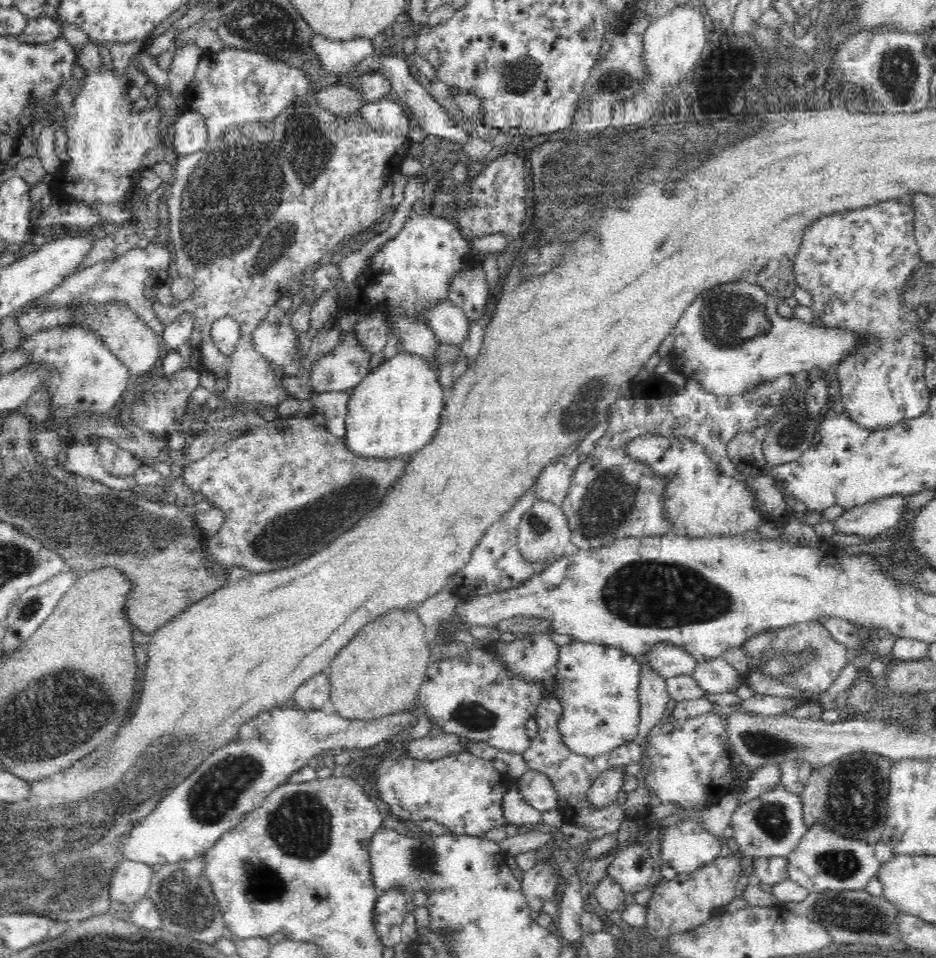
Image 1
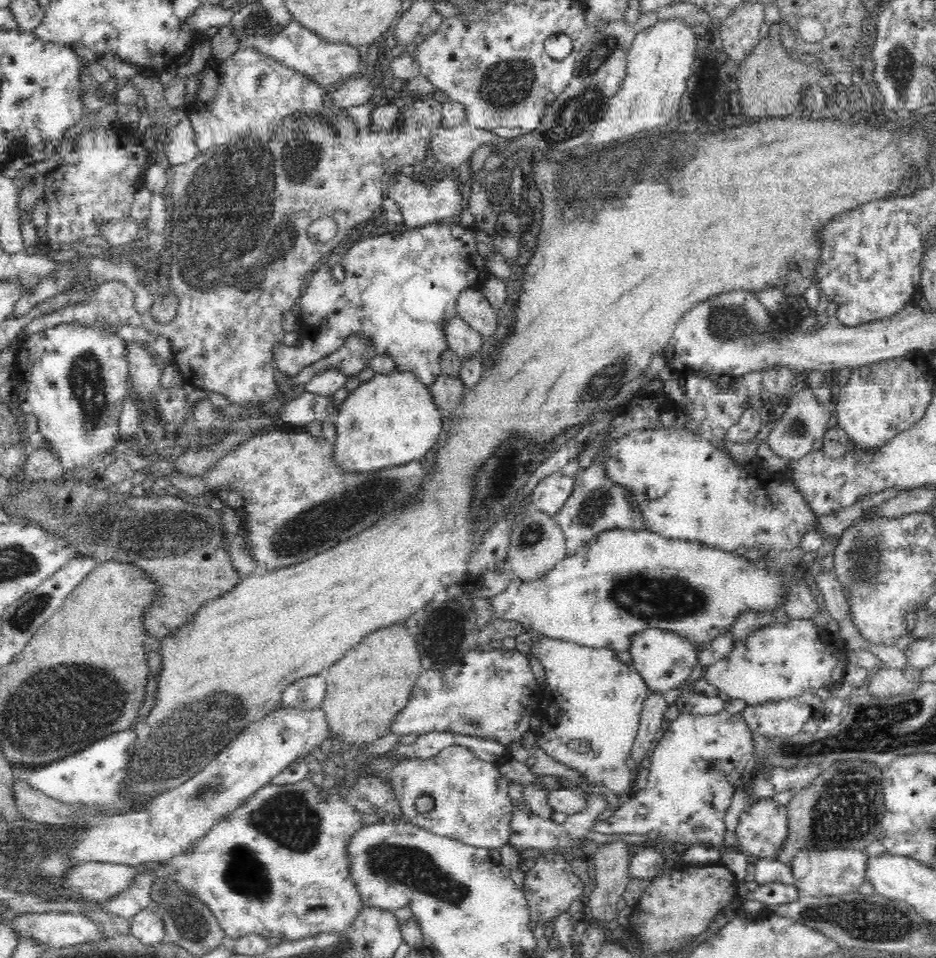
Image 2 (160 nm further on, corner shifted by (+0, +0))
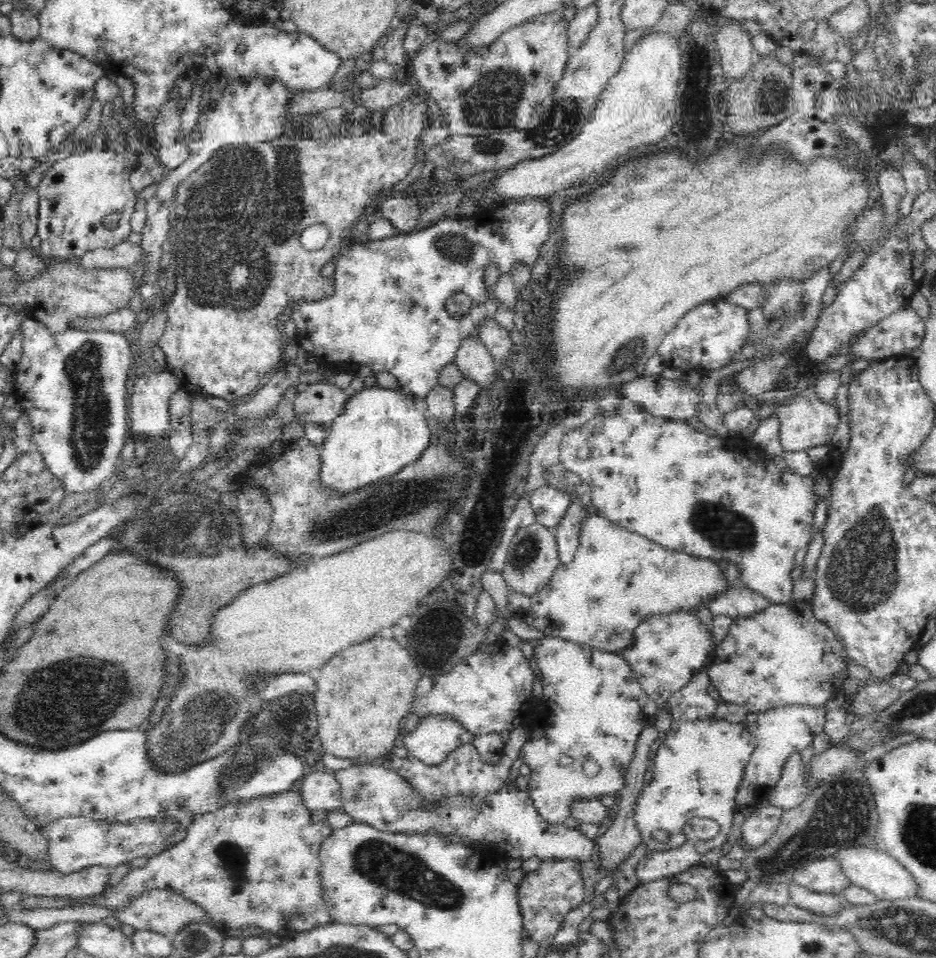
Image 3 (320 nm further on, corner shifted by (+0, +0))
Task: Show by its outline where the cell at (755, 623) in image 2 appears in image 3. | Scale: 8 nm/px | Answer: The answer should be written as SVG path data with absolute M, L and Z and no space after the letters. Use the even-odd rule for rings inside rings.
M740 585L732 588L730 592L718 594L710 604L708 604L709 615L726 615L732 618L747 618L754 614L762 613L771 602L759 592Z

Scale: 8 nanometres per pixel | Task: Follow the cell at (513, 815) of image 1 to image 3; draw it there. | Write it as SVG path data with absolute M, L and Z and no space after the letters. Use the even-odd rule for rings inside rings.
M548 635L539 639L532 662L535 670L542 673L541 700L548 712L542 724L546 736L532 736L521 749L521 756L522 762L530 766L527 791L534 806L546 822L562 824L563 820L570 816L570 803L574 799L600 799L624 791L625 772L633 759L638 736L648 723L655 722L654 716L661 707L650 700L632 667L622 655ZM586 762L594 762L600 766L596 776L588 776L584 772Z

